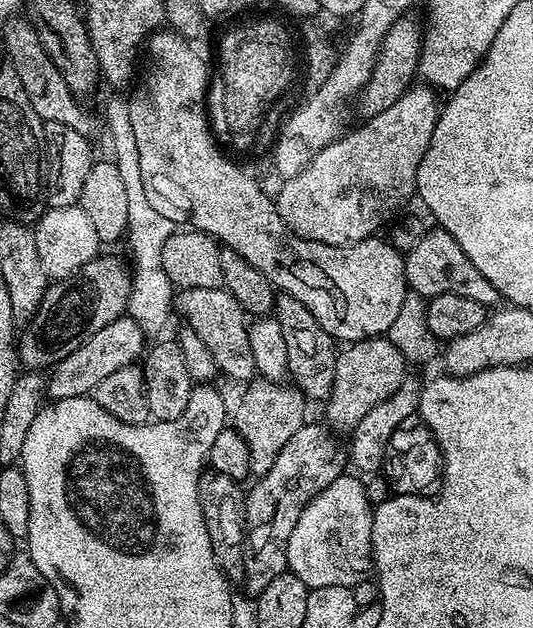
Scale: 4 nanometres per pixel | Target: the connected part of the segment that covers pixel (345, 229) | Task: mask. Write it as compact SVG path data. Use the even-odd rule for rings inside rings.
M424 84L414 85L391 108L386 108L373 118L365 118L358 130L346 133L337 141L327 144L323 152L316 154L307 164L303 172L288 179L285 186L275 194L277 211L289 225L293 233L300 238L312 242L322 242L328 246L349 246L354 240L371 238L377 230L405 201L417 193L417 173L423 160L423 152L427 152L427 144L431 144L431 132L435 132L435 124L439 113L438 95Z

